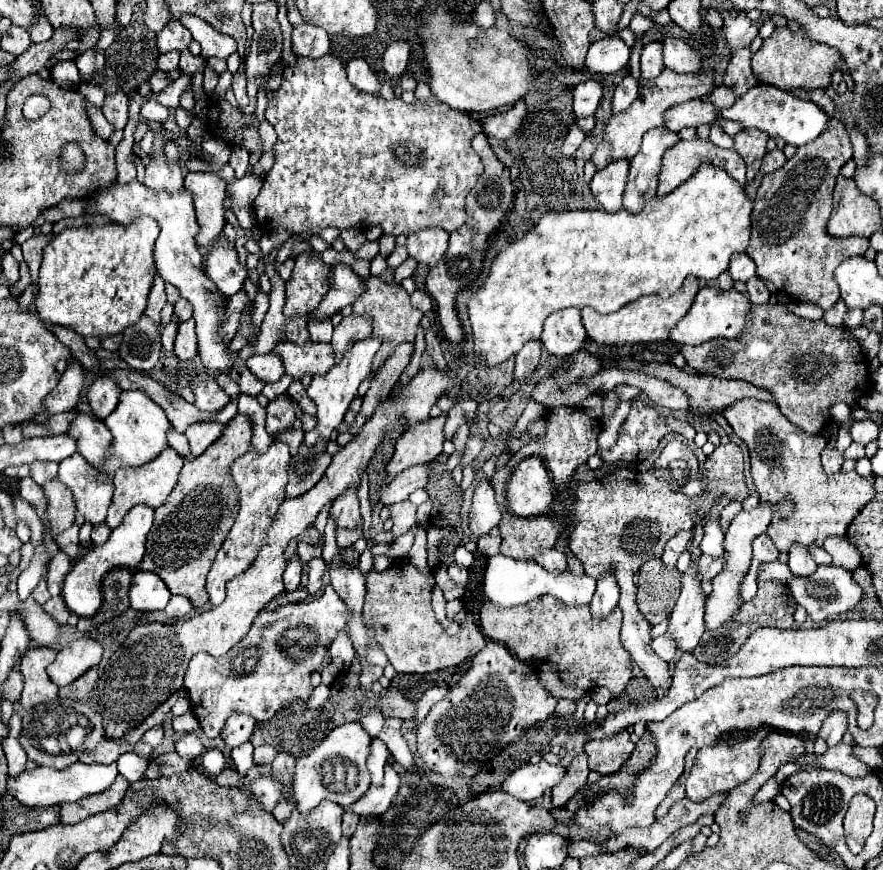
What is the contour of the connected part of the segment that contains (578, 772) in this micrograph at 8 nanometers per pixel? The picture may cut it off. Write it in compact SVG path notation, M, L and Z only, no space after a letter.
M579 753L567 767L563 781L553 787L553 805L555 807L565 805L587 783L587 775L589 775L587 753Z

